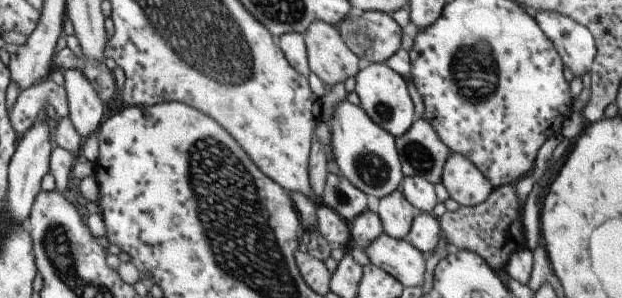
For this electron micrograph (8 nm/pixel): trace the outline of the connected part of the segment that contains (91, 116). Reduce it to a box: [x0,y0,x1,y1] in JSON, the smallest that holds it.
[62,67,104,141]

